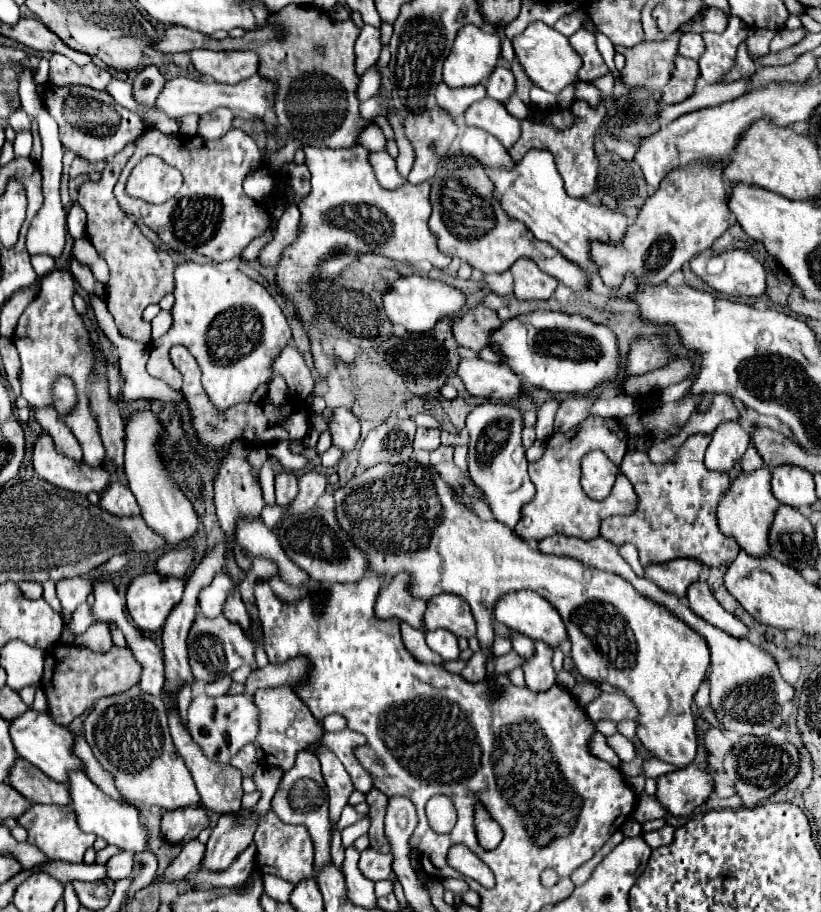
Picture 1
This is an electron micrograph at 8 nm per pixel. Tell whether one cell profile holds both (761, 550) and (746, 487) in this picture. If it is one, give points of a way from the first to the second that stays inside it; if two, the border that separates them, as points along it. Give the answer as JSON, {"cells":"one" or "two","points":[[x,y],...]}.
{"cells":"one","points":[[751,525]]}

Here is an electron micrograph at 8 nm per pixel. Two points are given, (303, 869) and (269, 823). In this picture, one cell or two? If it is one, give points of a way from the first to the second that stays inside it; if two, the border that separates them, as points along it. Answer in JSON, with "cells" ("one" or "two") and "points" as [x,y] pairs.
{"cells":"one","points":[[284,859]]}

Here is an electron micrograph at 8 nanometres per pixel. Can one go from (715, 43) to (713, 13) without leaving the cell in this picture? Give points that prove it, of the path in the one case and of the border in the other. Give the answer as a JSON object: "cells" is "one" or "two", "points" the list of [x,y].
{"cells":"two","points":[[702,35],[703,33],[708,32],[715,32],[718,34],[725,32],[729,24],[729,17]]}

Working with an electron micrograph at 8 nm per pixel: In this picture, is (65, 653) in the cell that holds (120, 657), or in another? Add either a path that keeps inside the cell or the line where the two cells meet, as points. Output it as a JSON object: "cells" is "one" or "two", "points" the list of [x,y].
{"cells":"one","points":[[69,656]]}

